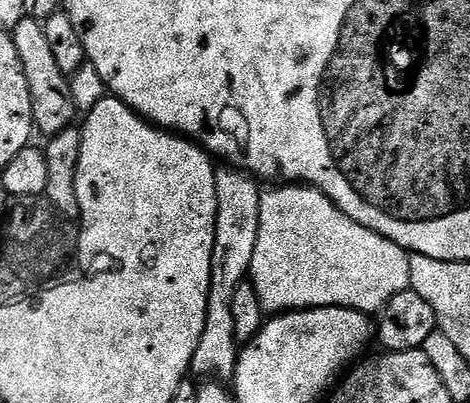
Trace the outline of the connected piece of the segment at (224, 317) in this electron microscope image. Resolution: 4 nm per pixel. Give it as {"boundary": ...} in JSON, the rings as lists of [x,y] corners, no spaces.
{"boundary":[[[225,165],[220,168],[215,177],[215,249],[211,253],[211,289],[207,301],[207,321],[203,325],[203,337],[199,337],[199,346],[195,348],[192,374],[201,381],[229,381],[237,371],[237,356],[239,354],[239,340],[235,333],[235,321],[231,318],[231,296],[235,289],[246,282],[251,257],[255,257],[255,241],[259,237],[259,201],[263,194],[258,180],[252,175],[232,166]]]}

